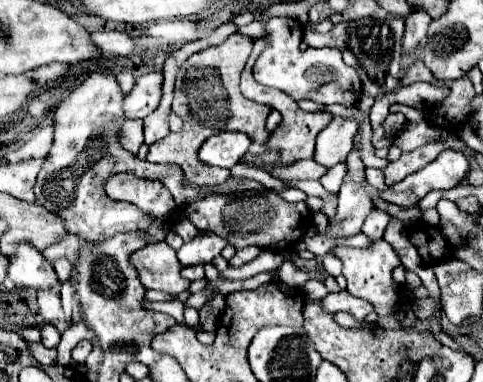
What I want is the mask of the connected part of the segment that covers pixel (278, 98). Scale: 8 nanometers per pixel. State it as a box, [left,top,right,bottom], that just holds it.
[240,38,332,172]

